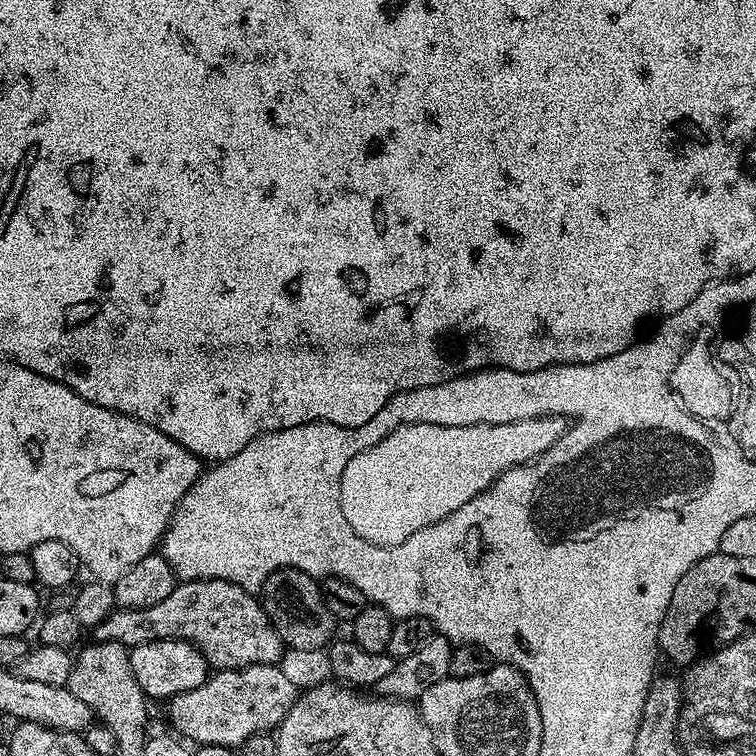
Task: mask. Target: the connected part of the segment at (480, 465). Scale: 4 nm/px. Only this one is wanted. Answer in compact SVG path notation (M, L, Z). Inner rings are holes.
M403 424L398 426L382 442L362 450L342 470L340 479L340 505L346 522L354 534L362 537L367 544L377 544L383 548L396 548L406 538L434 526L442 518L454 514L458 506L466 506L476 496L483 496L495 484L499 476L511 468L520 467L535 457L532 452L520 454L508 446L494 446L494 436L490 432L471 432L470 426L434 426L433 424Z

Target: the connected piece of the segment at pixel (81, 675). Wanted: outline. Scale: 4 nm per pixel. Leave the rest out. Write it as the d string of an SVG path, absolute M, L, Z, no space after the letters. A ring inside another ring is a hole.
M93 639L91 643L85 643L79 649L81 652L75 653L66 687L72 691L74 698L86 702L86 706L90 706L93 713L116 735L117 745L121 749L139 750L144 747L146 739L144 727L148 724L149 701L134 678L129 649L109 640Z

